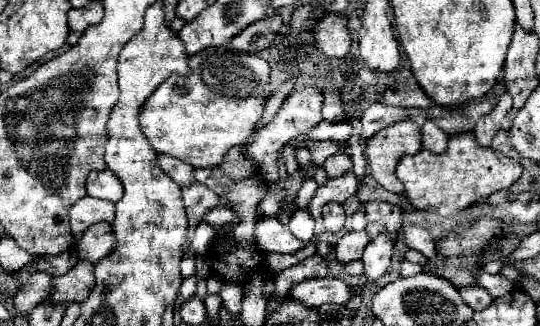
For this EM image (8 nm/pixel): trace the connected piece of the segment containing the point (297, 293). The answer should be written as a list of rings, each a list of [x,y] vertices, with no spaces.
[[[313,278],[305,280],[301,284],[291,286],[289,294],[295,298],[301,298],[301,302],[309,306],[321,306],[321,304],[347,304],[353,296],[353,286],[339,278]]]

